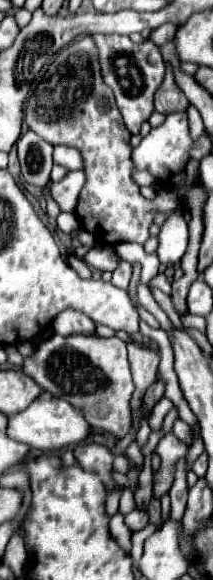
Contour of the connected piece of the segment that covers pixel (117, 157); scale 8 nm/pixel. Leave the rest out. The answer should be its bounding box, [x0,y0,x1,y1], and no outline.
[25,37,185,245]

